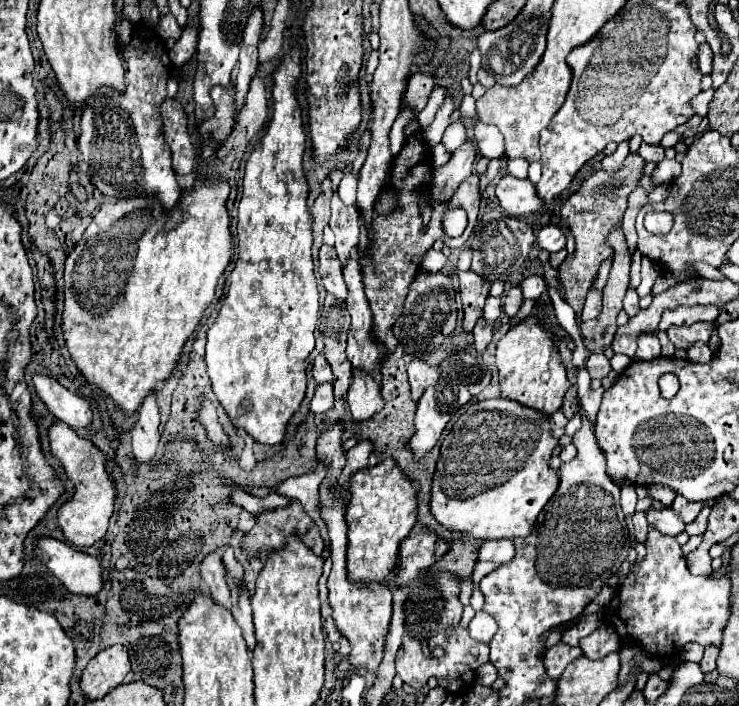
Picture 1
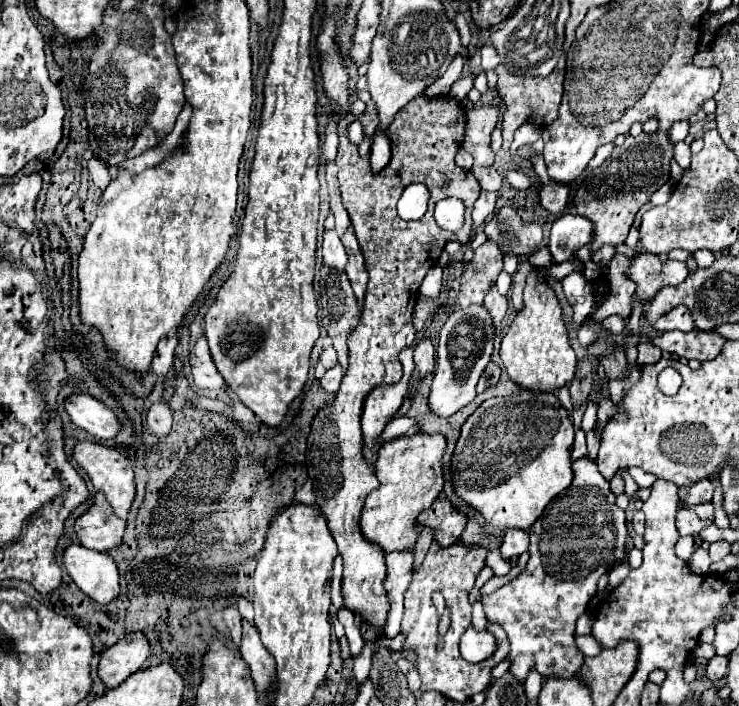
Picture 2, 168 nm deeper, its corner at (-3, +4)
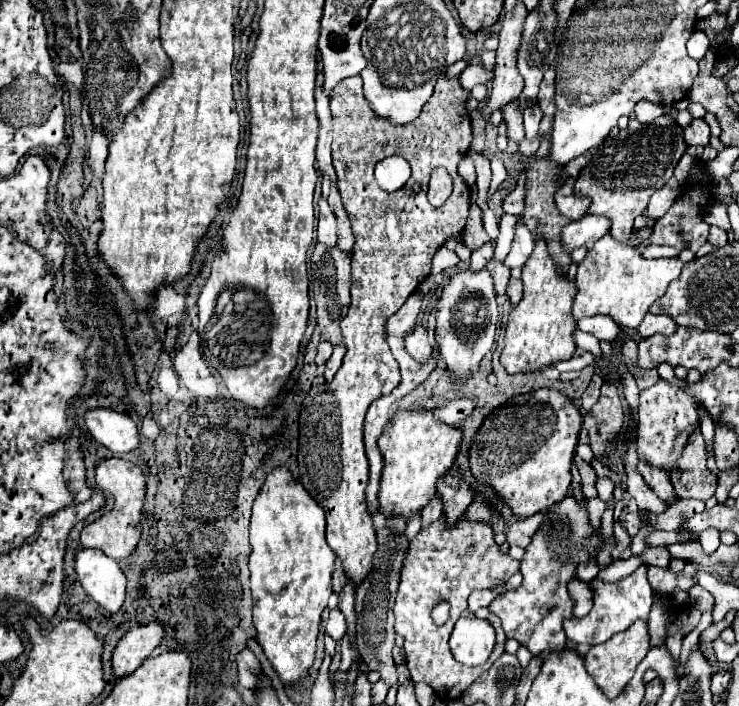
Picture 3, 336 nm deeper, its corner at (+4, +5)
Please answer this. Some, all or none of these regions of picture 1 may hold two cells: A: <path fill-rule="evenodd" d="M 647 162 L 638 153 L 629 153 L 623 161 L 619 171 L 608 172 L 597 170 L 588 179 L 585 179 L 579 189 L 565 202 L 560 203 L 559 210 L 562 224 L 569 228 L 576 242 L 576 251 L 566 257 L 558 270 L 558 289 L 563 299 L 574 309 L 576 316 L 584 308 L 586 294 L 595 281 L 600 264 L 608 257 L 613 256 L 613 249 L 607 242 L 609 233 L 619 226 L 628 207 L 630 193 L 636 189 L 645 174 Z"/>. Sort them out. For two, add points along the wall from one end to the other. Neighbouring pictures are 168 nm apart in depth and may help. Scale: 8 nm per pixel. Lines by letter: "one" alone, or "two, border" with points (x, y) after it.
A: one

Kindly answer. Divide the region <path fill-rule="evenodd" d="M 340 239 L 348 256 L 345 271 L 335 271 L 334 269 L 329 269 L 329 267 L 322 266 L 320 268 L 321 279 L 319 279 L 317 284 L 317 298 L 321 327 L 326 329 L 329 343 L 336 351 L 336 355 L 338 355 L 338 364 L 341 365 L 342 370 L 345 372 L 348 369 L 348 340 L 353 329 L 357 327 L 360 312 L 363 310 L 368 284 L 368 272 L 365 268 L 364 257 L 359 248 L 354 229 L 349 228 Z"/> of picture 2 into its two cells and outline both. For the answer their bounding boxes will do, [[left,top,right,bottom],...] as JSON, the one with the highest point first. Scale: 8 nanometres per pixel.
[[340,228,368,310],[317,266,361,372]]

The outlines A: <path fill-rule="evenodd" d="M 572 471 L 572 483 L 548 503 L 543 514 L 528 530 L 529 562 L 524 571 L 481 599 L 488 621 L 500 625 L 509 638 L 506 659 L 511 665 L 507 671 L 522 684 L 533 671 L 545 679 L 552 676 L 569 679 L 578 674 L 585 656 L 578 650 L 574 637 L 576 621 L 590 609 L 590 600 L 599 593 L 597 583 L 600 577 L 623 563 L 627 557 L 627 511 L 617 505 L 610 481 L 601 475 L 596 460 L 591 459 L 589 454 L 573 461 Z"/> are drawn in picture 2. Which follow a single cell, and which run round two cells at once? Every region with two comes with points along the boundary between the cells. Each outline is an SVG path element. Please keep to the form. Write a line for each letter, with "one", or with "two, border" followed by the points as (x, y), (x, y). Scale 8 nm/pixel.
A: one

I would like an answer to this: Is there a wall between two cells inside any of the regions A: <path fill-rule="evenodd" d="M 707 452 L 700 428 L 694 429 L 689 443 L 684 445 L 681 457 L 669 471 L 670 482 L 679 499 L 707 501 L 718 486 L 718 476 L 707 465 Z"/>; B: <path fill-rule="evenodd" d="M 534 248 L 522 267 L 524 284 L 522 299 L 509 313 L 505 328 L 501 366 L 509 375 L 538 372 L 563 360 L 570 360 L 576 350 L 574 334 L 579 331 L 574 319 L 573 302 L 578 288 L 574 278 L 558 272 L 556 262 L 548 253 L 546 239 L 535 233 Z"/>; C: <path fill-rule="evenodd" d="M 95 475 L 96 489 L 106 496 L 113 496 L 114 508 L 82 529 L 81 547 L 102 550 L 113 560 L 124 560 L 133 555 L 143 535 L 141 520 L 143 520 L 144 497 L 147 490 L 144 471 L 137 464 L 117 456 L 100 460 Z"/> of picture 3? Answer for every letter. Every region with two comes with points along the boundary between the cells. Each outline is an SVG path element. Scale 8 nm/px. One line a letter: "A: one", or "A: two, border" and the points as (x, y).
A: one
B: one
C: one

